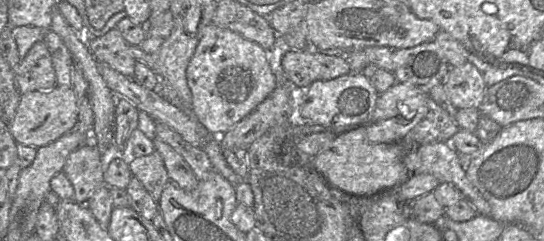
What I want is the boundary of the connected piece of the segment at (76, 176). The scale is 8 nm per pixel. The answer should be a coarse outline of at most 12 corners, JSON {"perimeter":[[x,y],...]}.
{"perimeter":[[93,141],[73,151],[63,172],[74,201],[87,206],[104,184],[104,155]]}

